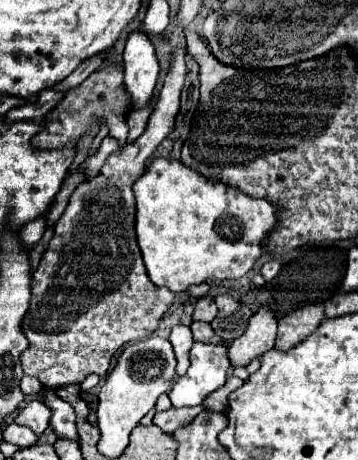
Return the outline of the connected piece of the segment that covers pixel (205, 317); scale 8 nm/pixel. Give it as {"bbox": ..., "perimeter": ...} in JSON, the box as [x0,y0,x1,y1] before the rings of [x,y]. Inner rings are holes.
{"bbox":[193,298,217,322],"perimeter":[[[199,298],[195,304],[195,312],[193,312],[193,320],[199,322],[211,322],[217,316],[217,306],[213,298]]]}

